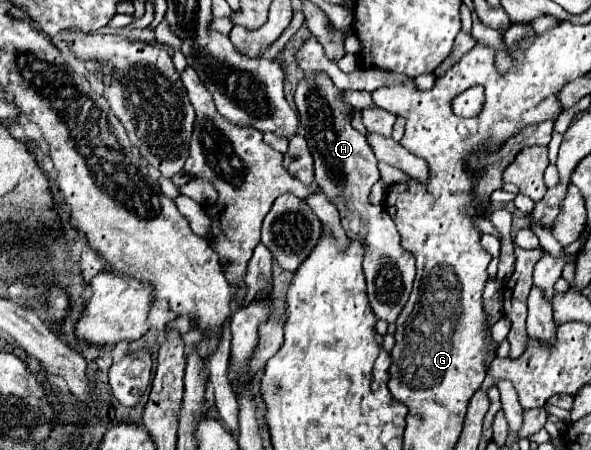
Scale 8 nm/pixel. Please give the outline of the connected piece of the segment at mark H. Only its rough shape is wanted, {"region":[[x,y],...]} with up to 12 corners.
{"region":[[306,74],[294,92],[316,182],[366,246],[376,318],[410,296],[414,256],[368,198],[376,156],[340,90]]}

